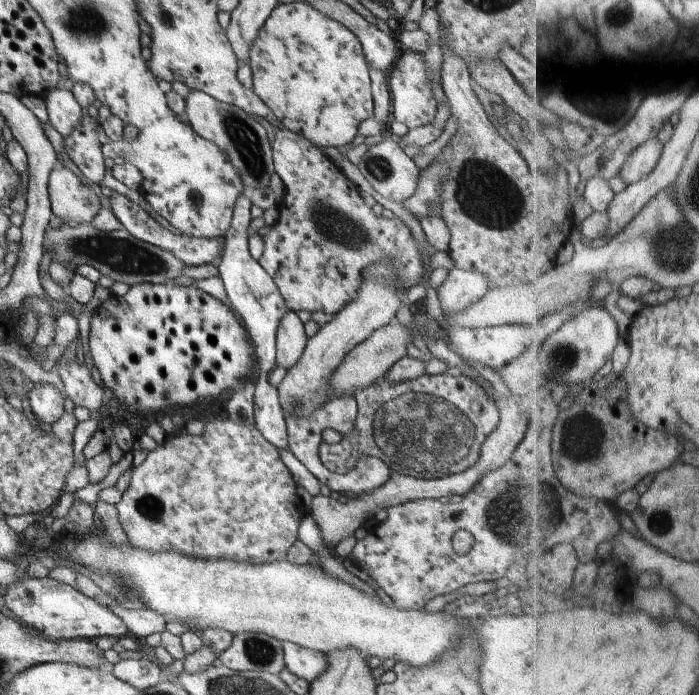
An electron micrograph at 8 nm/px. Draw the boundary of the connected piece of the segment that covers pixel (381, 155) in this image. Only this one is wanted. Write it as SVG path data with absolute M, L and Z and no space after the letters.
M390 137L382 142L370 146L362 156L357 165L360 174L366 178L368 183L380 194L380 197L390 198L396 202L405 202L416 192L418 186L418 174L420 169L414 161L406 155L399 143L394 142Z

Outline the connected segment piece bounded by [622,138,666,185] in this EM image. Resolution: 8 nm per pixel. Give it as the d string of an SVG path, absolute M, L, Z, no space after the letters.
M660 138L649 140L632 154L622 171L622 177L630 185L650 178L662 162L665 152L666 144Z

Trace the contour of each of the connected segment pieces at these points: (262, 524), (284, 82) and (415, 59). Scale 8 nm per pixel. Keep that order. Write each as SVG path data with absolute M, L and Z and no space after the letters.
M214 418L206 423L206 430L200 436L193 436L184 431L172 434L166 440L149 452L146 459L139 466L133 466L130 484L122 493L120 502L116 505L119 514L119 523L125 530L129 542L142 550L152 550L152 552L166 552L166 550L176 550L178 554L184 554L188 558L220 558L220 560L236 560L236 562L248 562L254 566L262 564L272 564L273 562L286 561L288 548L299 538L299 526L307 509L302 504L302 498L296 494L296 484L293 474L288 471L284 462L280 459L278 450L264 438L256 425L244 426L244 424L234 424L227 418Z
M304 1L276 6L250 46L252 89L256 96L272 110L282 126L318 147L350 144L359 134L361 122L366 118L374 118L371 80L366 63L356 34Z
M401 50L399 58L391 71L389 89L391 96L391 117L402 122L409 130L430 124L436 116L436 99L430 84L429 68L424 62L424 55L412 50Z

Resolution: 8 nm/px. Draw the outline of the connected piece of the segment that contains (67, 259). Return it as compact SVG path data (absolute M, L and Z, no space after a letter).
M67 223L62 228L46 228L44 252L51 262L72 264L76 268L90 265L104 276L114 281L122 281L129 286L142 283L169 283L182 276L186 264L180 262L172 252L158 248L132 236L122 228L105 232L98 230L92 223Z

